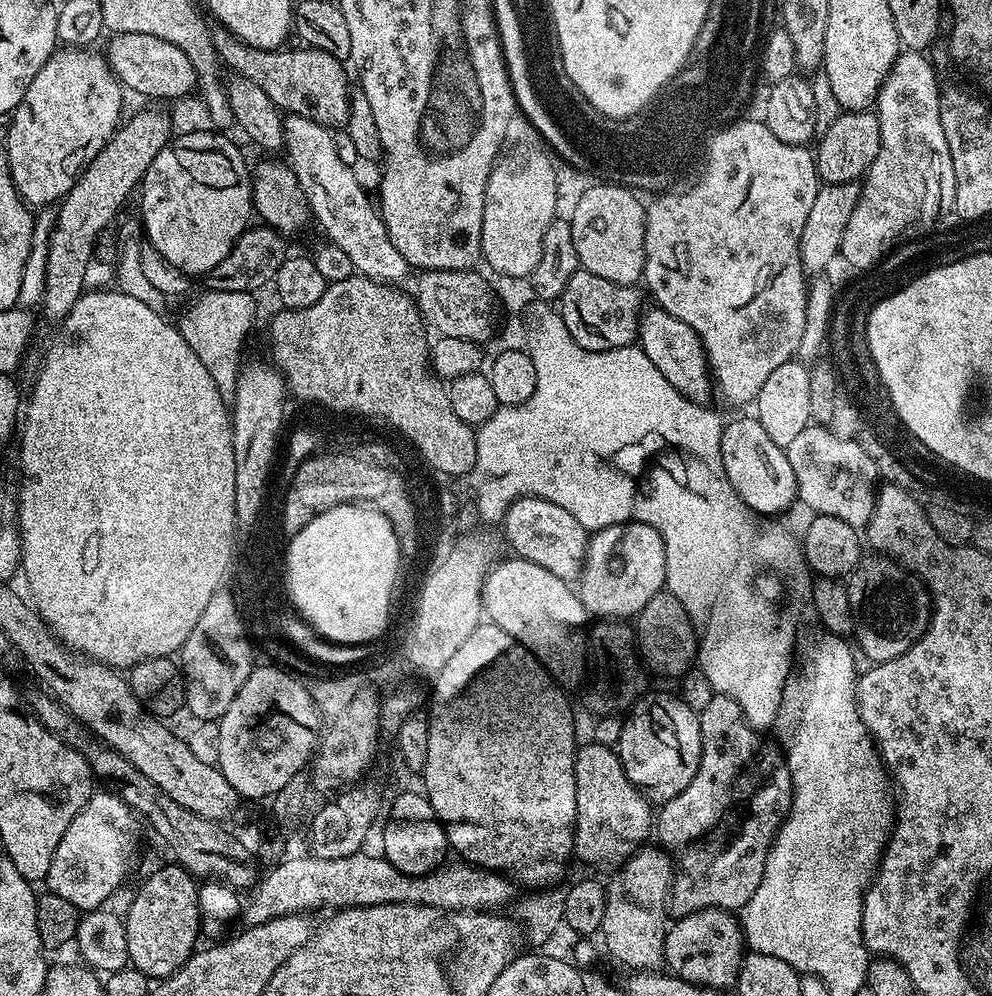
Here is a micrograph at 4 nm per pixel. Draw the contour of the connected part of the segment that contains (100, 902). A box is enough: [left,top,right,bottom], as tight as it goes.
[46,790,141,914]

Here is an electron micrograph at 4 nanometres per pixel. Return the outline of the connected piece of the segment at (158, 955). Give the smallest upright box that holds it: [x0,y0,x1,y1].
[123,863,202,978]

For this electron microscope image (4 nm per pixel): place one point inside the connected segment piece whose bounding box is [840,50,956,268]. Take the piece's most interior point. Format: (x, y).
(913, 166)

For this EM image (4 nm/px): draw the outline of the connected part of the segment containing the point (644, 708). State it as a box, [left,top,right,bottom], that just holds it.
[618,692,702,806]

